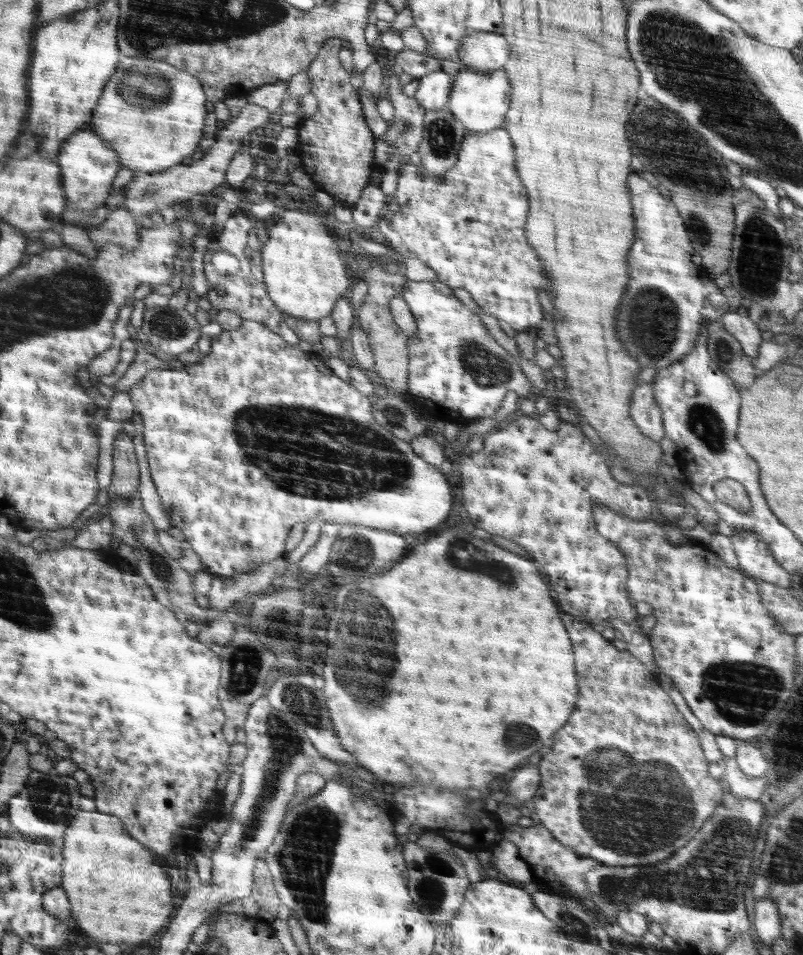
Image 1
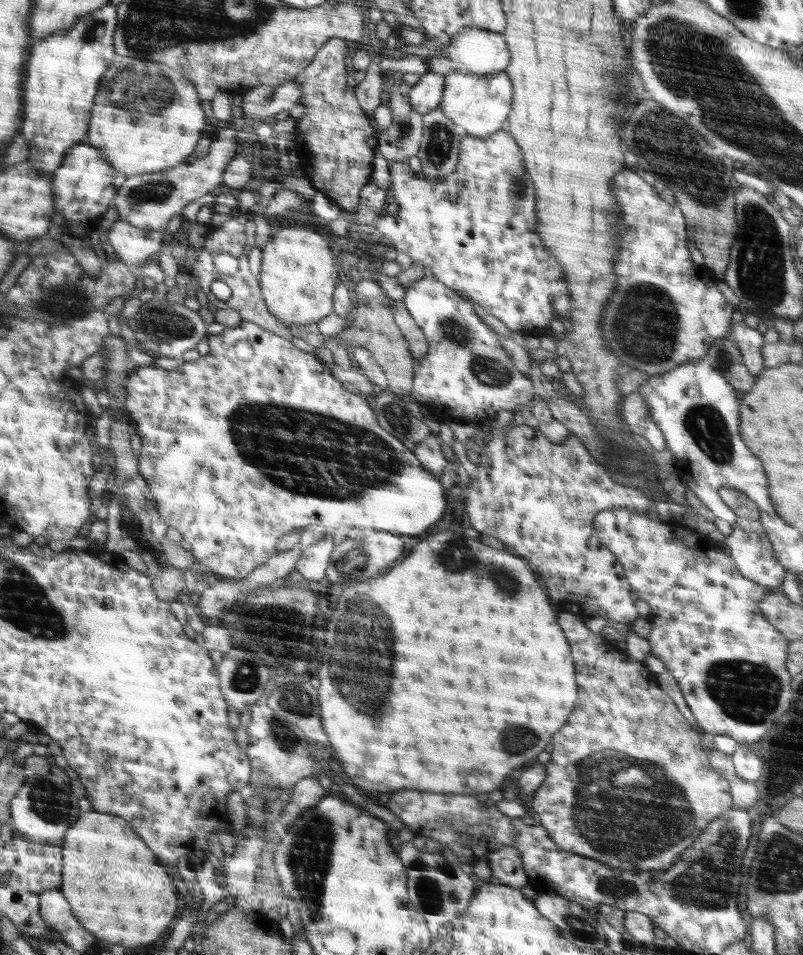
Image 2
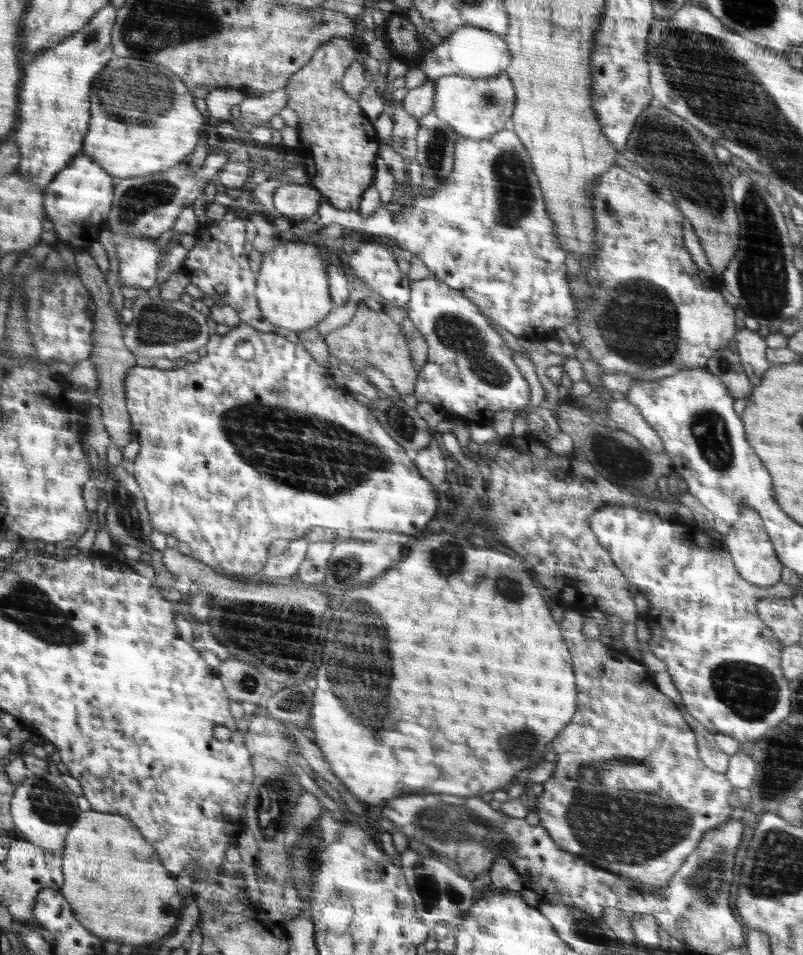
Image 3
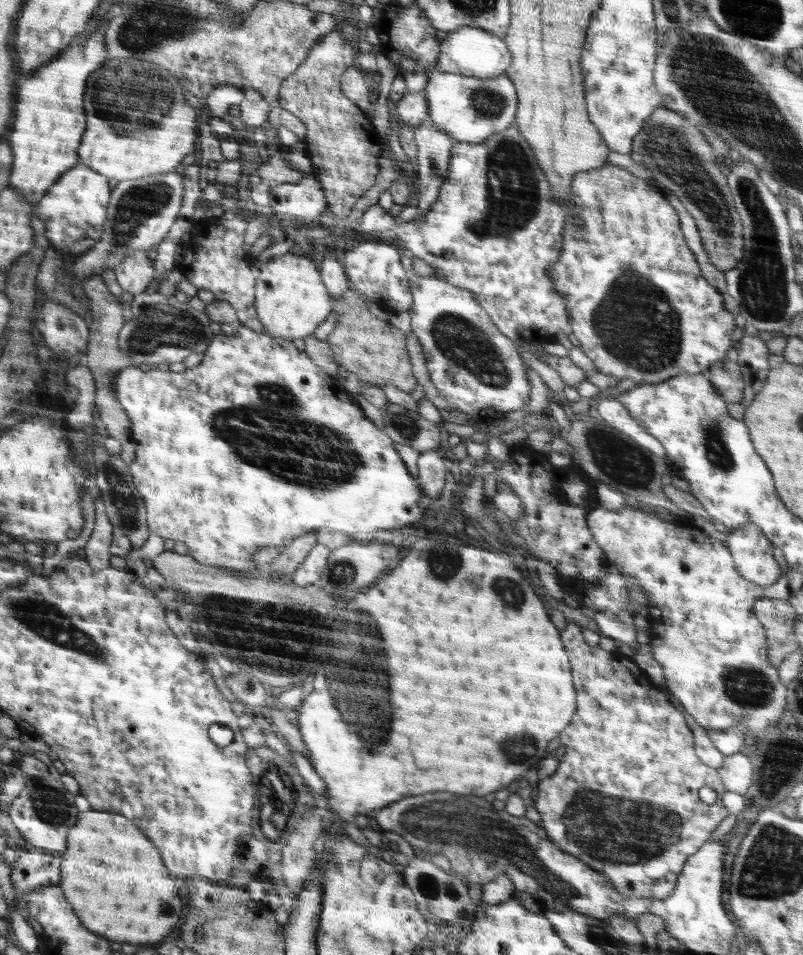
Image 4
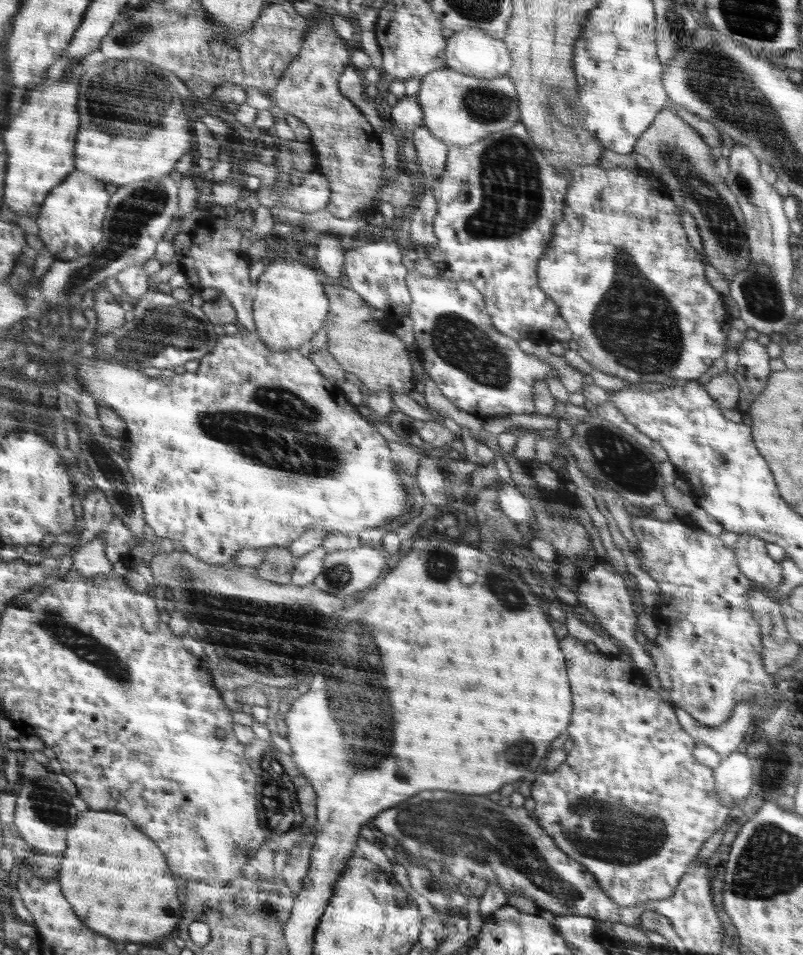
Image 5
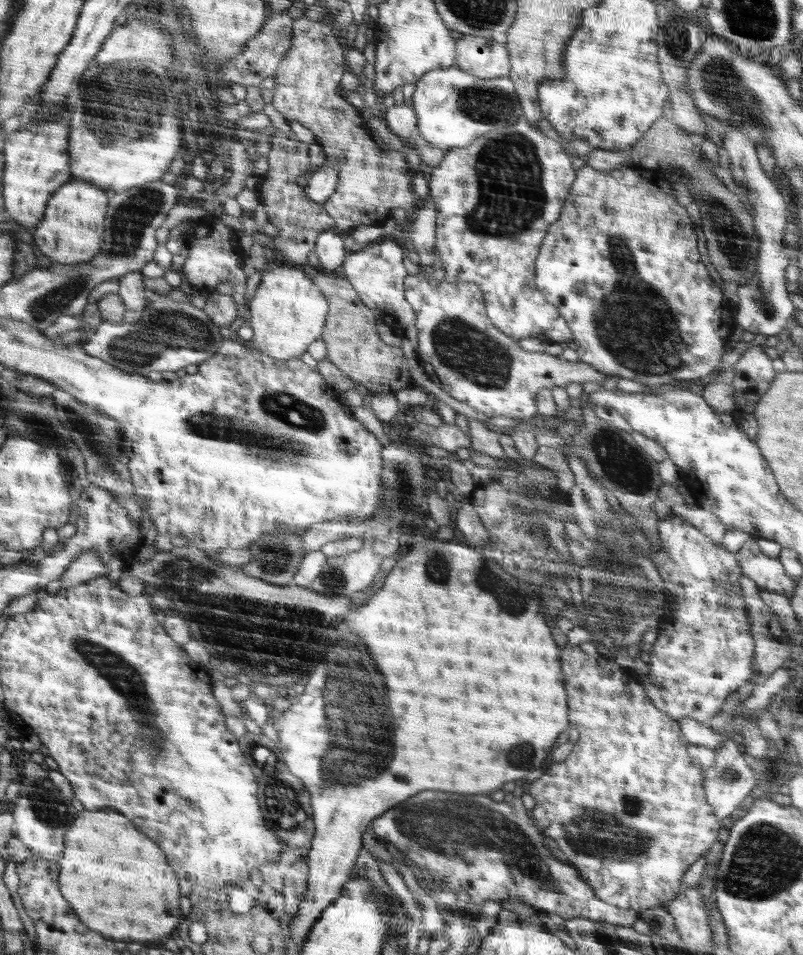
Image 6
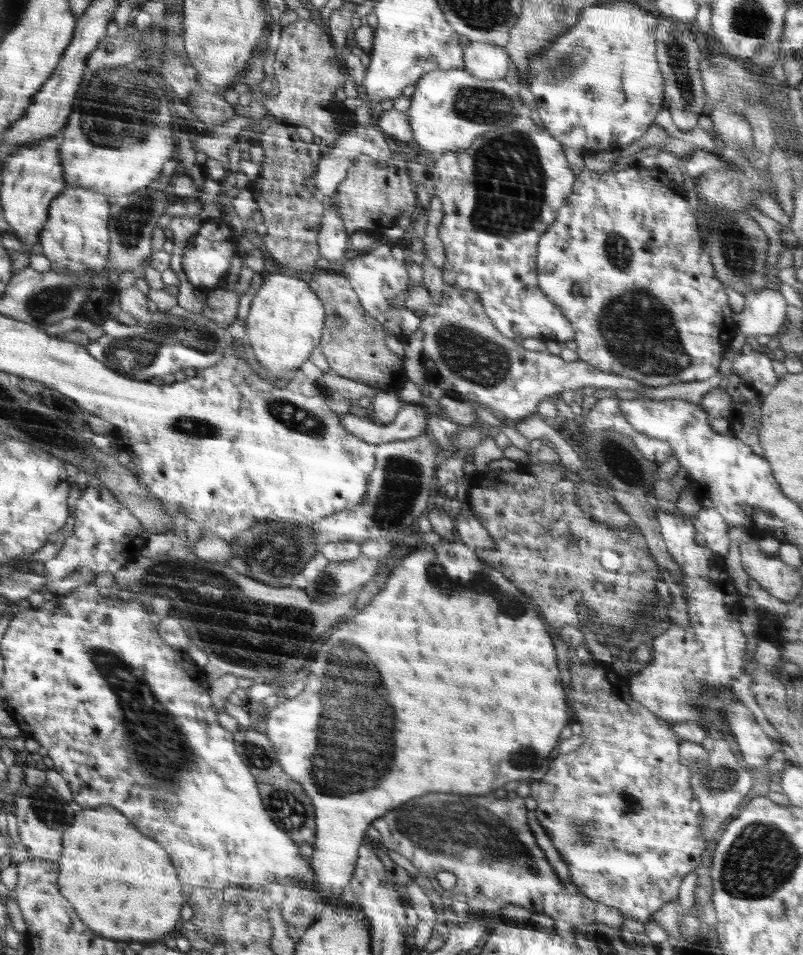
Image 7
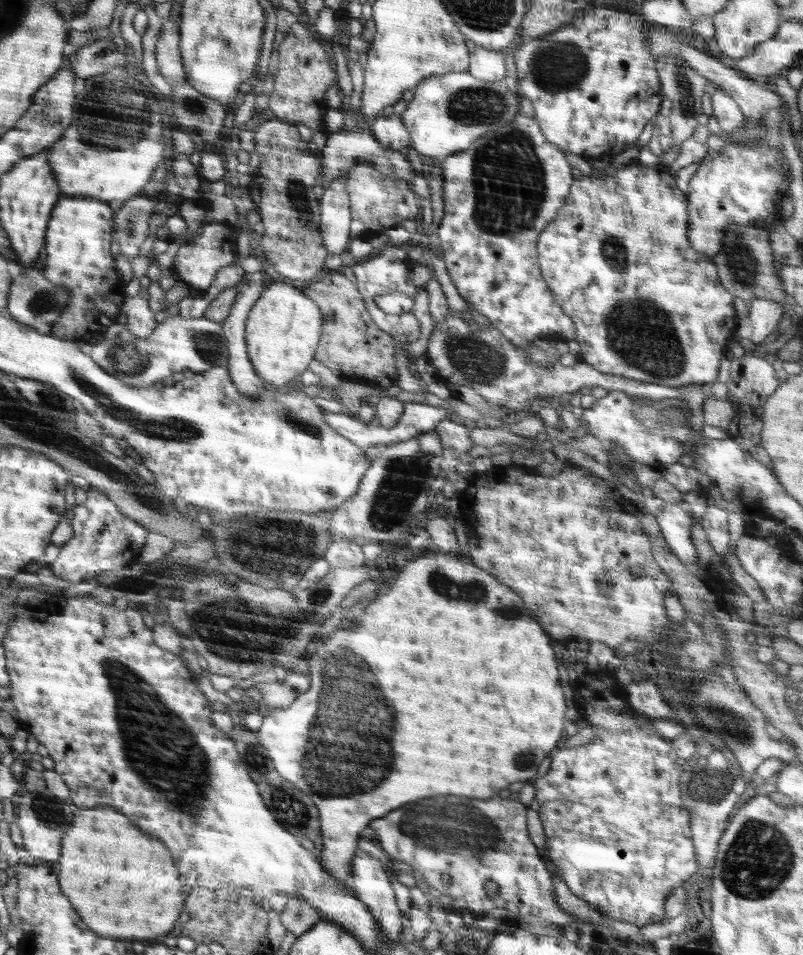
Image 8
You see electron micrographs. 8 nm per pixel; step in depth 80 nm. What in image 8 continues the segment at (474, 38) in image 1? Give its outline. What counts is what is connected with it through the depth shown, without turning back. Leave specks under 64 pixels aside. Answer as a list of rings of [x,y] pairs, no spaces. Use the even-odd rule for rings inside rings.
[[[477,46],[469,56],[469,73],[486,82],[503,81],[506,76],[503,52]]]

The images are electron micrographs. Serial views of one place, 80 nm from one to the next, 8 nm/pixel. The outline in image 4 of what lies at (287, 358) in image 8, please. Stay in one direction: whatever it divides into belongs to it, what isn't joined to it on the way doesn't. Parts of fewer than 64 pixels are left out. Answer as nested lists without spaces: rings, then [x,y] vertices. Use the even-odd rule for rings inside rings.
[[[276,255],[255,277],[255,304],[263,332],[274,338],[298,340],[313,334],[333,312],[333,300],[326,289],[318,264],[304,255]]]

